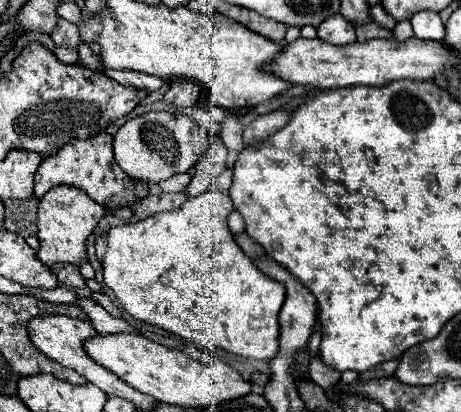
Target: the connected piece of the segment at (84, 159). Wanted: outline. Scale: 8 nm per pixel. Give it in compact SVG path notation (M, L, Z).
M101 132L89 140L71 140L67 142L55 156L43 158L37 174L35 174L35 192L33 196L41 200L45 192L55 186L73 186L83 190L93 202L105 206L107 210L131 206L133 202L145 198L149 194L149 186L133 186L135 182L115 164L113 158L113 136Z

